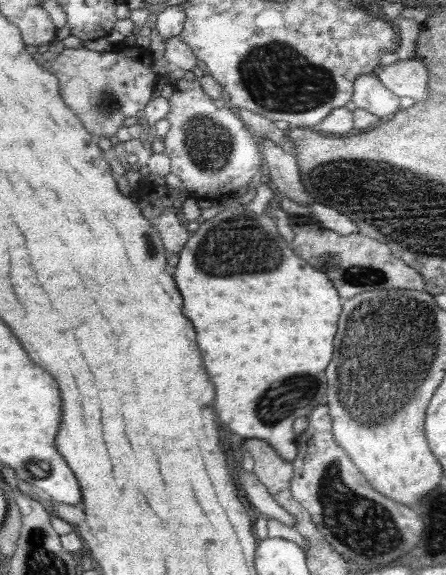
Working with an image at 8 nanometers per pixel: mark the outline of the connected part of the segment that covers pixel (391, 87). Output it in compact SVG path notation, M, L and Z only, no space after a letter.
M397 60L389 66L378 66L373 74L385 89L399 98L407 96L414 102L423 102L429 95L427 69L417 60Z

